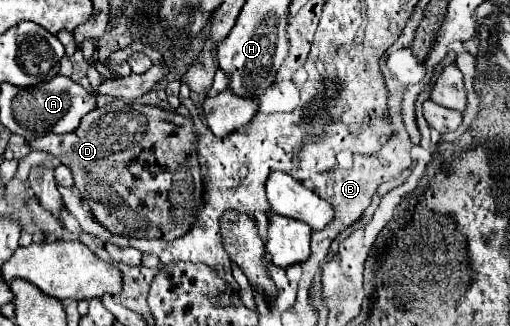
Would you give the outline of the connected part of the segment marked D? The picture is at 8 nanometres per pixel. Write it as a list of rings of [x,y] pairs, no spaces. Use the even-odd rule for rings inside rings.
[[[122,101],[106,103],[104,107],[92,109],[82,117],[82,123],[76,131],[66,135],[48,133],[30,141],[30,149],[48,151],[70,167],[74,175],[74,185],[80,191],[82,199],[90,205],[94,217],[112,233],[126,237],[148,237],[148,239],[178,239],[190,231],[196,221],[200,199],[202,199],[202,171],[196,153],[196,137],[192,131],[190,119],[178,113],[164,113],[160,107],[142,105],[146,113],[138,113],[138,103],[134,103],[134,115],[122,115],[122,109],[128,105]],[[174,179],[180,179],[180,193],[172,193]]]

